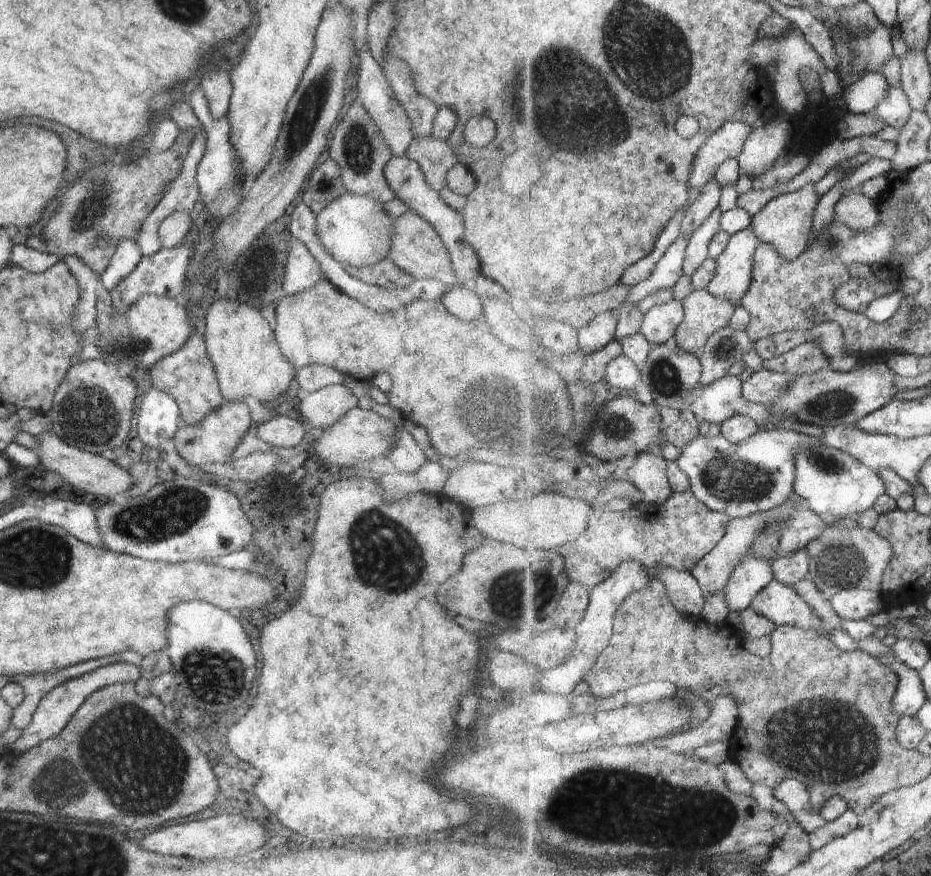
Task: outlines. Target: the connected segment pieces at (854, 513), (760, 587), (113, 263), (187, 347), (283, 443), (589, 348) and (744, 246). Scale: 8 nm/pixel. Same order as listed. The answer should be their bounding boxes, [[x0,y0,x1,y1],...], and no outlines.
[[795,444,888,520],[728,556,775,614],[99,238,143,291],[151,331,225,425],[257,412,306,448],[580,311,620,354],[709,227,760,306]]

